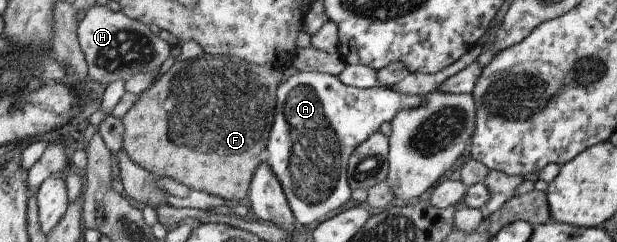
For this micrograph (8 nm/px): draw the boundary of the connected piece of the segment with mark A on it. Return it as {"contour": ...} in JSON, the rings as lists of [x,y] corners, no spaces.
{"contour":[[[299,71],[285,77],[275,89],[276,105],[272,127],[266,142],[263,159],[269,170],[279,181],[294,220],[309,224],[313,220],[323,220],[335,208],[350,200],[350,187],[346,183],[347,159],[353,149],[369,135],[377,132],[381,122],[390,122],[401,109],[416,107],[422,96],[406,96],[392,89],[371,87],[360,89],[339,82],[336,76],[315,71]]]}

